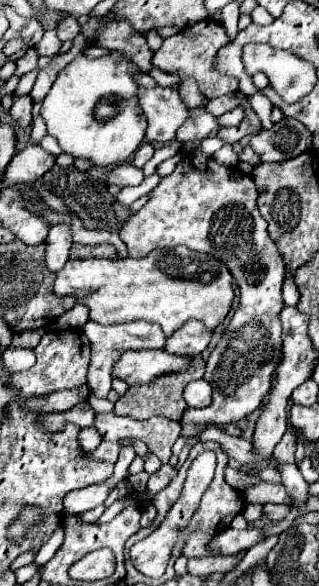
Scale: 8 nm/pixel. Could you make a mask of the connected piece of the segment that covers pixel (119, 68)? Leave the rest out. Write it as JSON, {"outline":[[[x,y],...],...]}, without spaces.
{"outline":[[[114,50],[100,58],[76,56],[58,72],[52,90],[42,102],[48,134],[58,140],[66,154],[86,158],[94,166],[126,162],[146,136],[146,118],[142,116],[142,108],[138,108],[140,84],[134,78],[138,72],[140,68],[132,60]]]}

